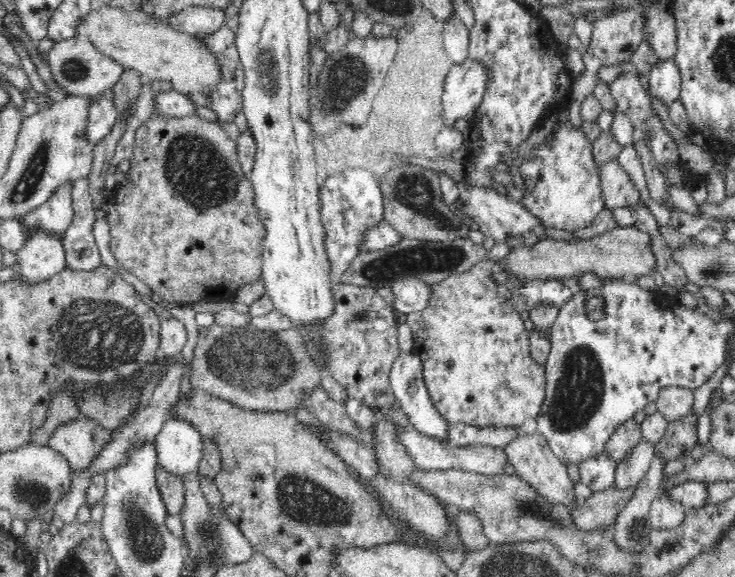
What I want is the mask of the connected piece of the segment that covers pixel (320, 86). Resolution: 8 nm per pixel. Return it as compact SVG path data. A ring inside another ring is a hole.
M354 37L341 49L327 55L324 68L319 72L317 83L310 90L309 96L310 116L309 123L313 134L324 138L330 128L338 124L367 124L368 116L373 110L374 96L382 88L386 80L386 72L396 54L396 38Z

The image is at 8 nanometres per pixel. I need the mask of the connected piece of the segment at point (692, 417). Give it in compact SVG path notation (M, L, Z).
M692 412L682 419L669 422L664 436L653 445L655 456L666 463L678 458L689 459L690 452L697 443L697 419L696 413Z

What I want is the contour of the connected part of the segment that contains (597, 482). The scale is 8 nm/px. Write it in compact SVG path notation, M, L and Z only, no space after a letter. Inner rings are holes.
M606 454L579 462L580 482L593 492L604 491L615 485L616 463Z

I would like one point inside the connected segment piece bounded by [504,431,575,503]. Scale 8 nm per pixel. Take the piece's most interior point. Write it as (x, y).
(531, 455)

